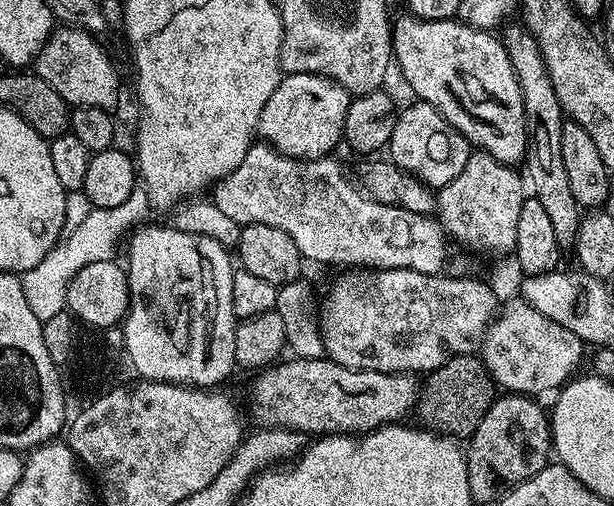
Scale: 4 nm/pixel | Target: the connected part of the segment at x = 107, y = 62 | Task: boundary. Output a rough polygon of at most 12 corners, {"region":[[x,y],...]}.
{"region":[[81,28],[55,29],[32,66],[71,107],[113,111],[118,70]]}

